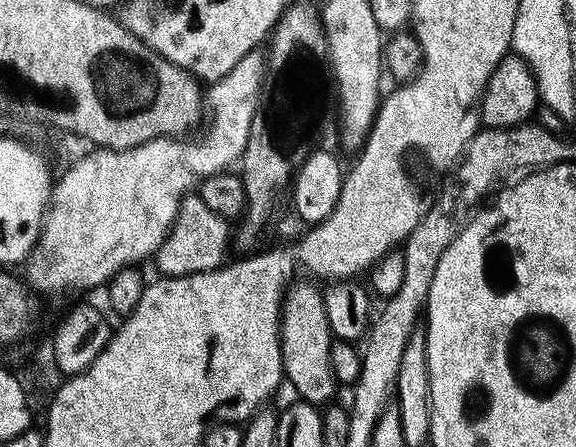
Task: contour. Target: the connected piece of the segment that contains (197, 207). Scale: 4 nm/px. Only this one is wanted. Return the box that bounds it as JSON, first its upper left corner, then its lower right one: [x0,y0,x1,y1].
[156,192,232,278]

